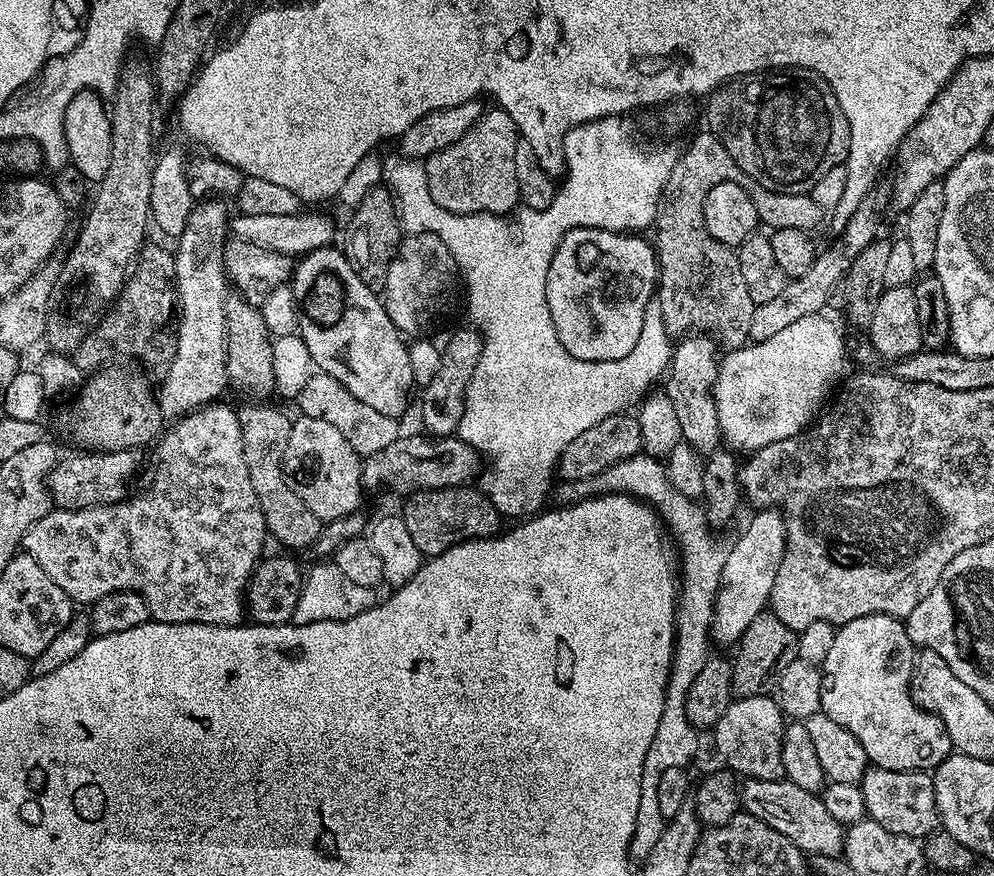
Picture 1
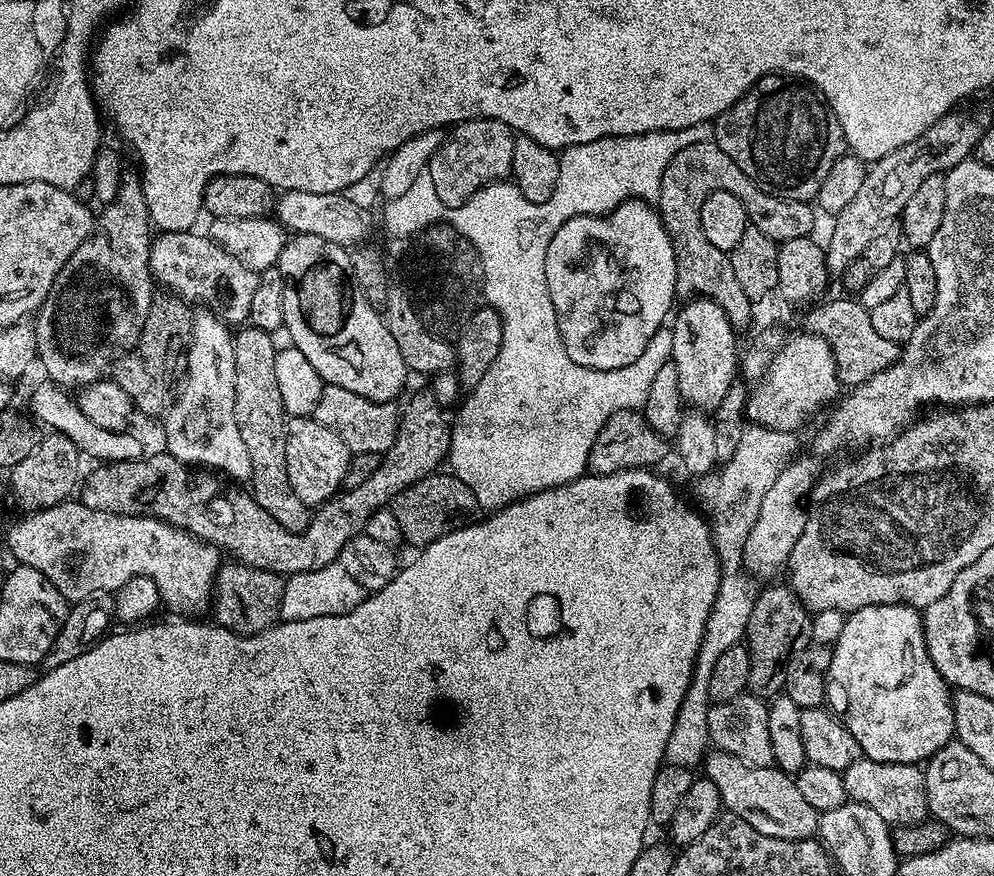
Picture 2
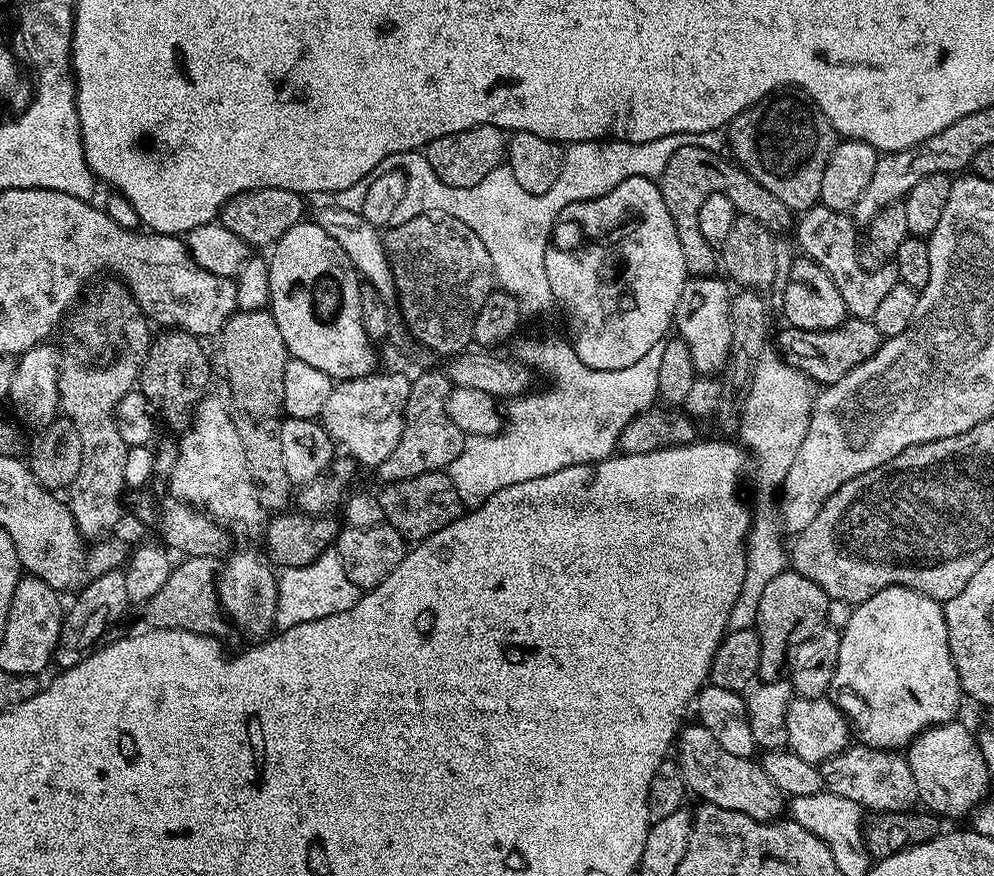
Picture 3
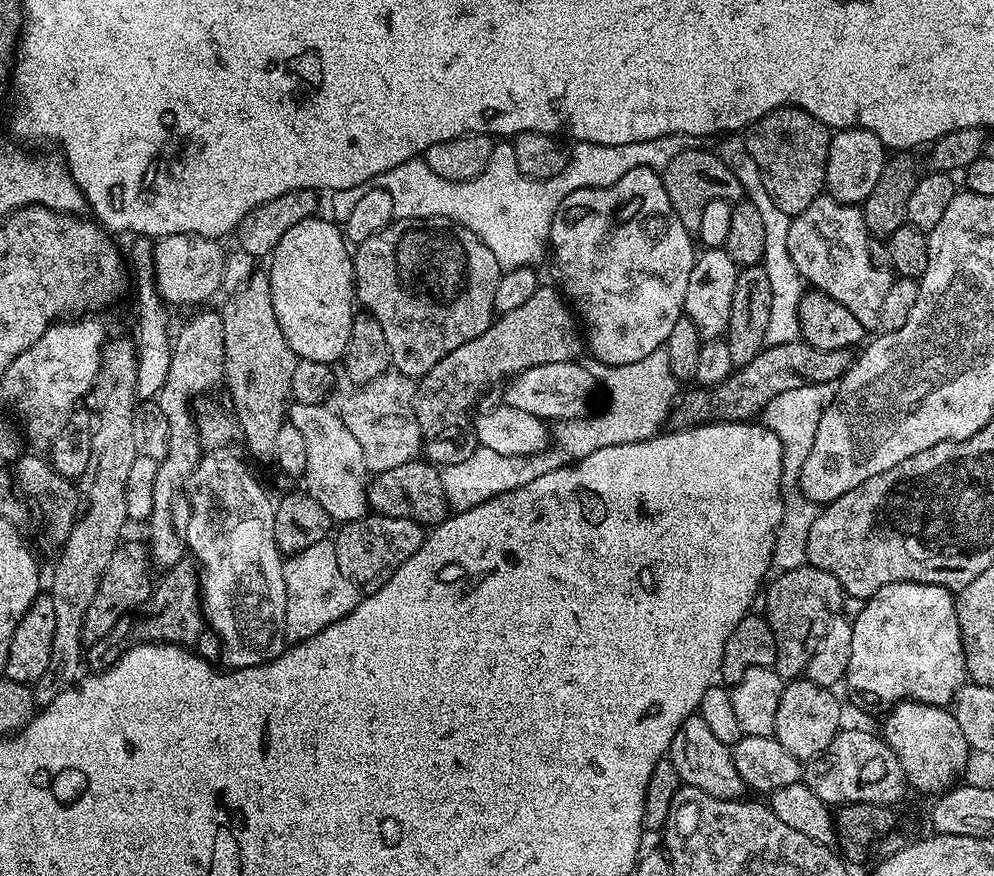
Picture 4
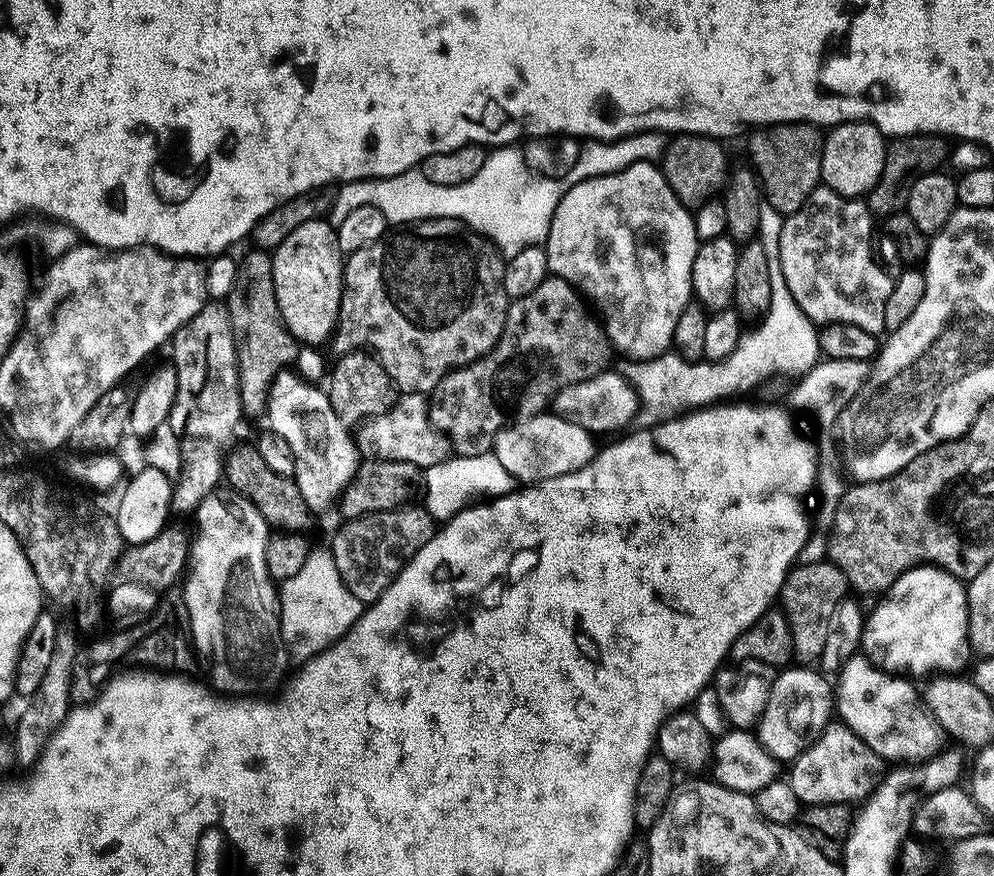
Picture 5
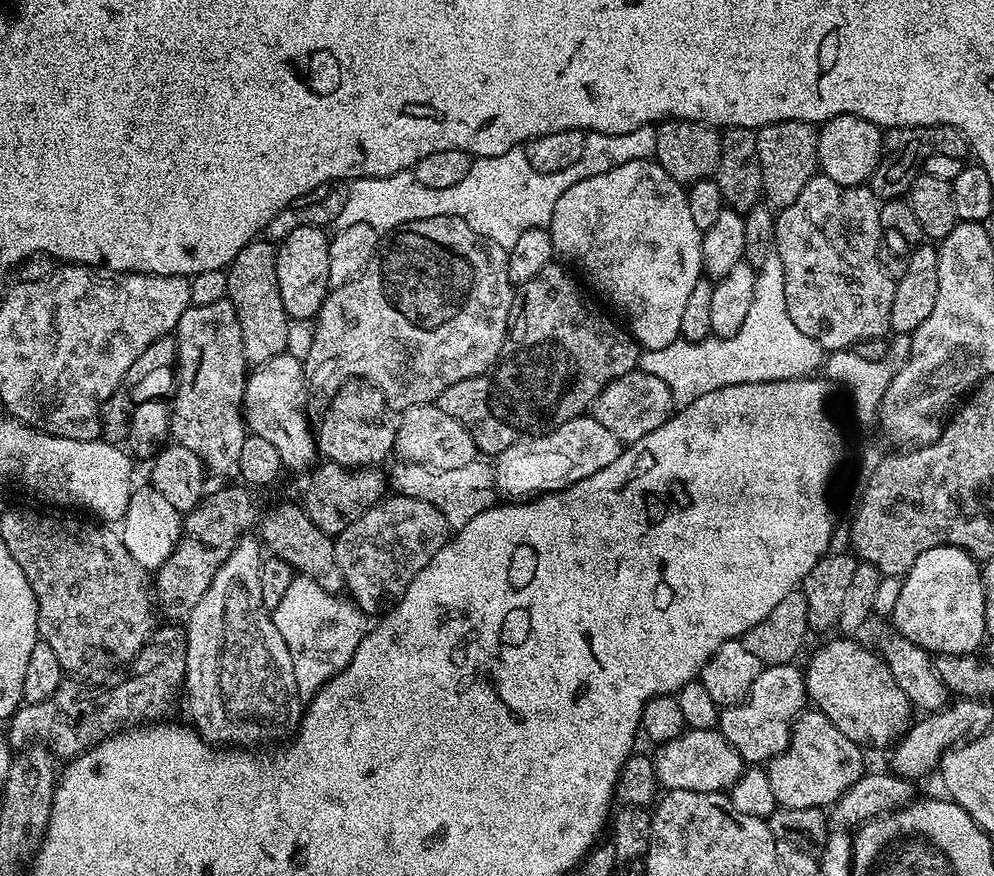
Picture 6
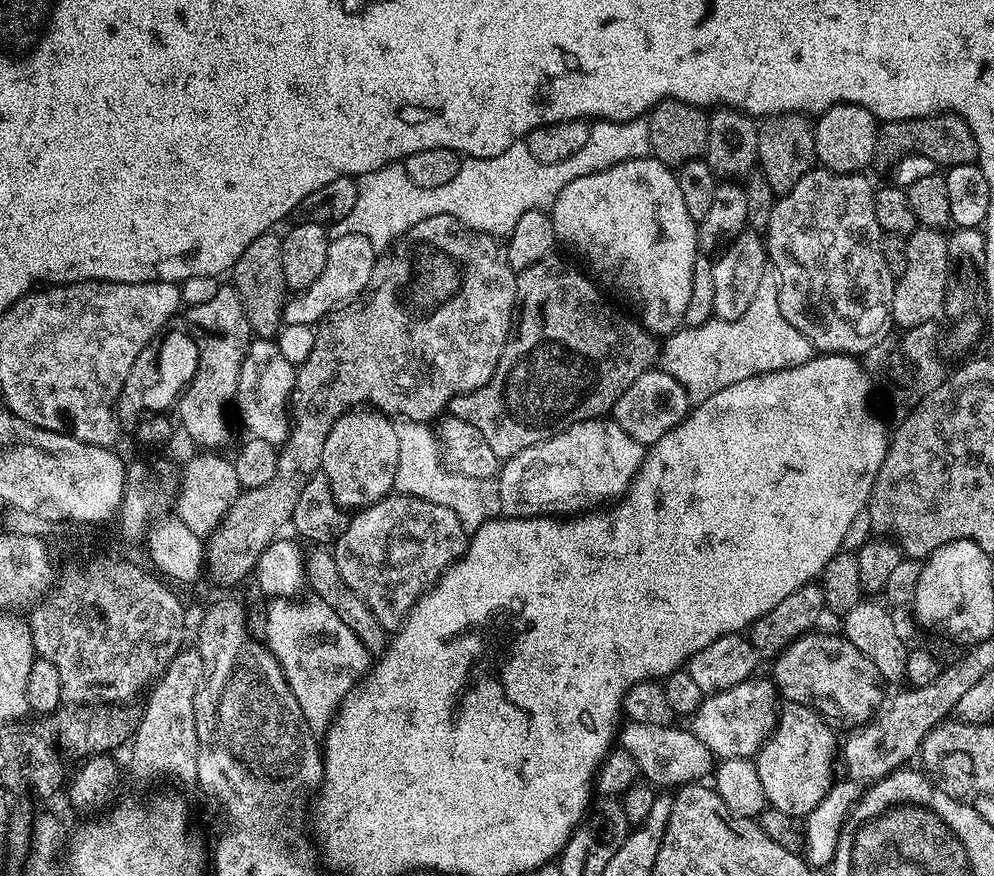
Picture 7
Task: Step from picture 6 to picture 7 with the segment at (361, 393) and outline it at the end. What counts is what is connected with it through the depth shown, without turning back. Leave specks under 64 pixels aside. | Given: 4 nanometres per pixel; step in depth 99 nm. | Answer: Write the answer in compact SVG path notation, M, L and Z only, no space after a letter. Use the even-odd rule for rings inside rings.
M349 410L339 416L326 434L320 472L328 480L336 507L341 510L369 508L396 487L398 436L396 424L379 410Z

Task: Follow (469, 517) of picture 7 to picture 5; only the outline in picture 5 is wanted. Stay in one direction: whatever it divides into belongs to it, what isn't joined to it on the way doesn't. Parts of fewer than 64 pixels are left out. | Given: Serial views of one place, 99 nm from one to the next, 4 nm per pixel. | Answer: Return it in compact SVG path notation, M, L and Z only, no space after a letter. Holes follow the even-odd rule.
M487 452L477 456L449 458L423 469L422 492L423 488L422 506L424 509L431 514L433 520L447 522L462 509L483 501L485 498L505 496L513 491L514 481L509 472L502 470L502 462L498 462L495 454Z

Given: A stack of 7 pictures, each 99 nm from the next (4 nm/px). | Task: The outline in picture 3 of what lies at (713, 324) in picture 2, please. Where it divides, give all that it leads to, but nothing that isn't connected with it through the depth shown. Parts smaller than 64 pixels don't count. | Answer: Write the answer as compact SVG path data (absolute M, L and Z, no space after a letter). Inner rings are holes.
M716 274L692 276L682 286L676 307L675 335L686 342L690 349L690 362L694 362L694 370L700 376L723 373L730 354L730 306L734 292L727 279L719 280L718 277Z

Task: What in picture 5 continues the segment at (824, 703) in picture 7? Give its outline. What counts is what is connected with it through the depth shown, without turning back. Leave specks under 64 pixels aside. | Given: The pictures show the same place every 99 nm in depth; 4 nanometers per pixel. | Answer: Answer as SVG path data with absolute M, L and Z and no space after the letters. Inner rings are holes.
M863 654L850 657L840 667L838 679L840 681L835 681L834 684L834 712L839 723L847 726L854 734L858 734L858 738L862 738L866 746L870 746L870 750L874 750L874 754L881 756L885 762L919 762L929 760L931 756L941 751L946 733L932 717L922 699L921 689L915 688L912 685L915 683L911 679L885 672Z

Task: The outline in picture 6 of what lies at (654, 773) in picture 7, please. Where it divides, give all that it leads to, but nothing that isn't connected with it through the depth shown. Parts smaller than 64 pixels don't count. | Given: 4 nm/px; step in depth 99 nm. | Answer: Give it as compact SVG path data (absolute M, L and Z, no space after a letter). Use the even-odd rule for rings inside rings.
M687 729L659 745L653 751L653 764L657 783L666 790L694 790L700 793L721 792L731 789L744 771L742 756L729 743L719 729Z

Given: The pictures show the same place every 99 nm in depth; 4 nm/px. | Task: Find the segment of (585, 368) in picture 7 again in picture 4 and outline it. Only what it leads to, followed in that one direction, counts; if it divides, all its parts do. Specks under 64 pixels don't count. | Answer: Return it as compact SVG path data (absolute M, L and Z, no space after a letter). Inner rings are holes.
M537 287L534 295L522 302L518 310L497 315L478 338L462 342L458 350L450 350L442 362L430 366L428 373L419 377L414 410L420 427L422 452L431 463L447 466L466 462L466 458L476 452L472 407L488 384L499 385L527 368L546 366L548 362L581 359L580 351L583 353L586 348L581 325L567 299L552 288Z

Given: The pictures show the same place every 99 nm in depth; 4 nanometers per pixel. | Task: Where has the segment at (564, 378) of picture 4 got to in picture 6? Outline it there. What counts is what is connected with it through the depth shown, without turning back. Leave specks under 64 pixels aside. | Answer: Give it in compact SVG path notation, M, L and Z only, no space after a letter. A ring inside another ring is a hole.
M637 370L610 382L610 386L598 394L590 412L598 422L602 422L602 426L606 426L606 430L610 430L610 434L614 434L614 438L620 440L621 445L627 446L638 442L638 438L646 438L650 430L658 430L658 426L673 415L674 401L670 386L666 386L662 378Z

